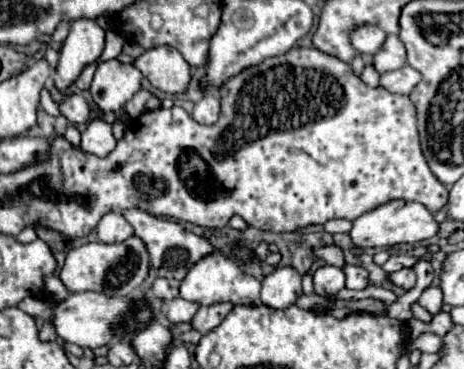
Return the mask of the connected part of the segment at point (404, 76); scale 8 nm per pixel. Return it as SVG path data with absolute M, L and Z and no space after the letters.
M403 66L395 72L381 74L381 86L393 94L409 94L419 80L421 80L421 74L411 66Z

